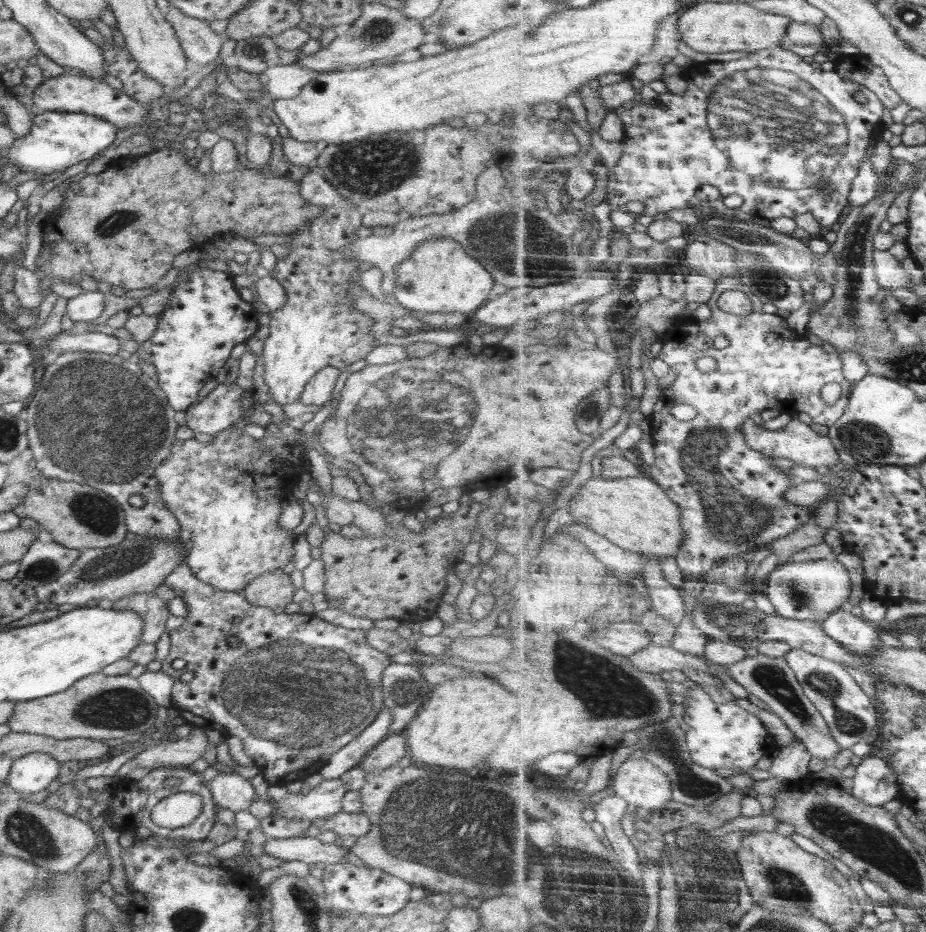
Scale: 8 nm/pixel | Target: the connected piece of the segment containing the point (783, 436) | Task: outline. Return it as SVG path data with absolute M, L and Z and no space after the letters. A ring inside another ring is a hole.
M752 419L746 421L744 426L746 432L746 440L750 444L750 448L764 452L768 456L776 458L789 458L795 463L802 466L827 466L833 467L840 463L840 454L838 448L830 436L818 433L814 427L799 419L792 419L785 428L779 430L769 430L756 424Z

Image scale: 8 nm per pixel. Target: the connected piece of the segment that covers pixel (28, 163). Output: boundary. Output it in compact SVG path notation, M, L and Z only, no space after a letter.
M40 110L36 112L32 119L30 132L22 137L16 137L10 152L6 151L6 156L8 156L6 160L12 166L16 164L16 170L20 170L20 172L52 174L52 172L65 171L69 166L74 166L74 164L78 164L82 160L93 158L102 150L106 150L109 153L108 146L114 142L116 132L117 129L110 122L106 122L102 118L96 118L96 116L90 116L90 114Z

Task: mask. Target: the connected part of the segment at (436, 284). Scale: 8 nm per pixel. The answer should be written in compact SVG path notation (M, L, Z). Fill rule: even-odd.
M450 238L426 240L411 252L405 264L395 267L392 297L416 312L474 313L499 290L490 272Z

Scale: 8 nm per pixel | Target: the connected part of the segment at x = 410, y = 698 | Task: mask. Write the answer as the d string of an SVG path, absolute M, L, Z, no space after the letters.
M391 662L382 672L384 704L394 716L390 734L404 733L433 690L433 685L422 677L418 668L415 663Z

